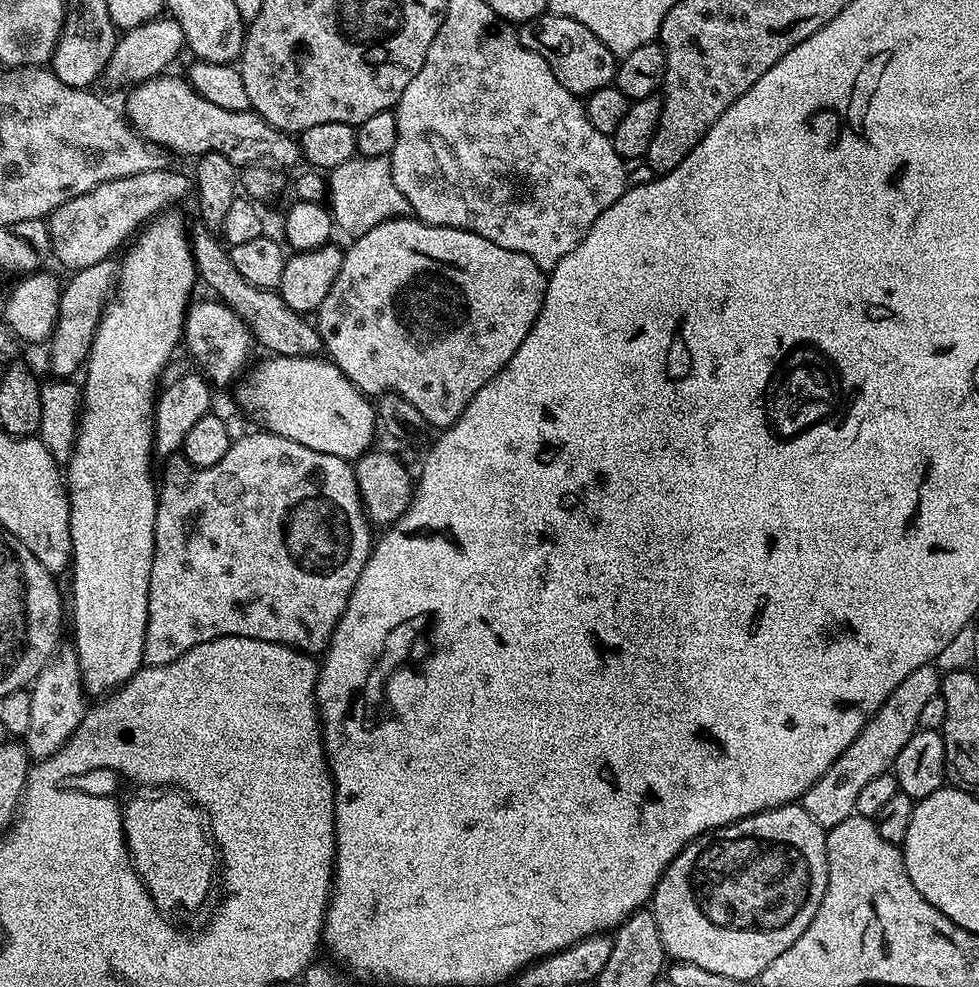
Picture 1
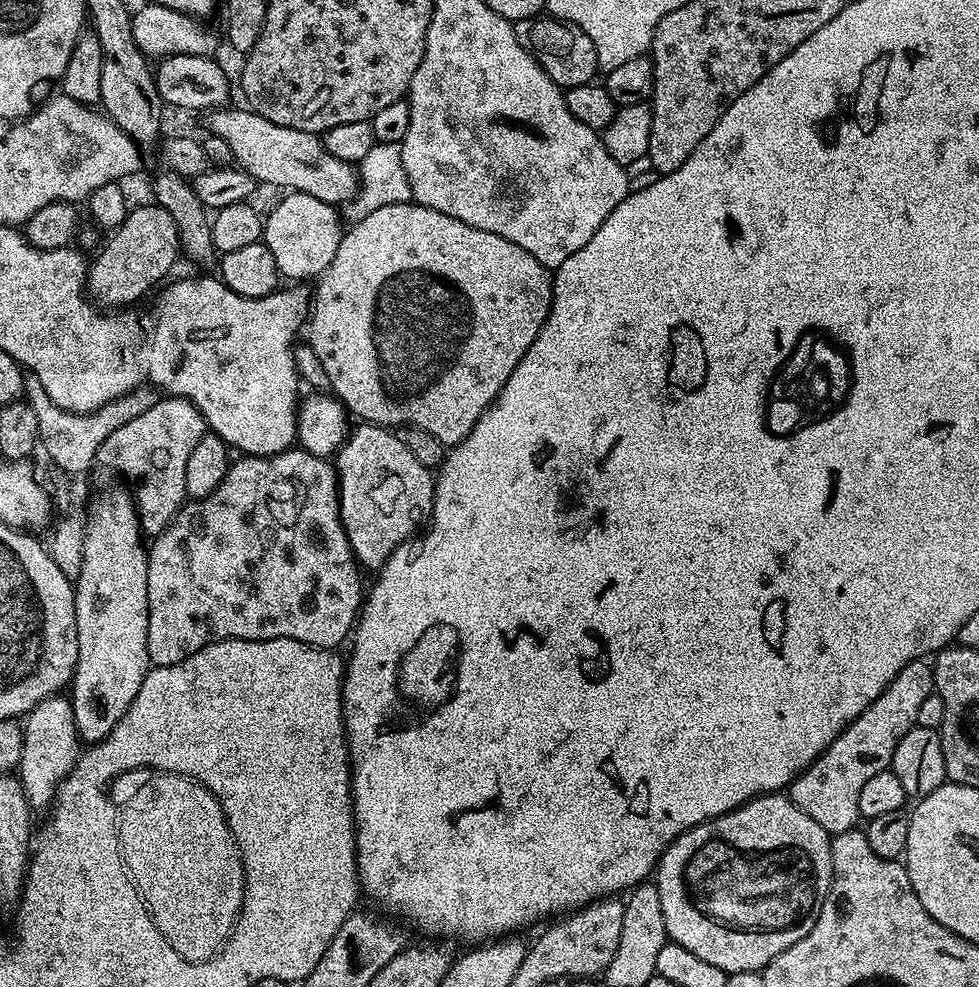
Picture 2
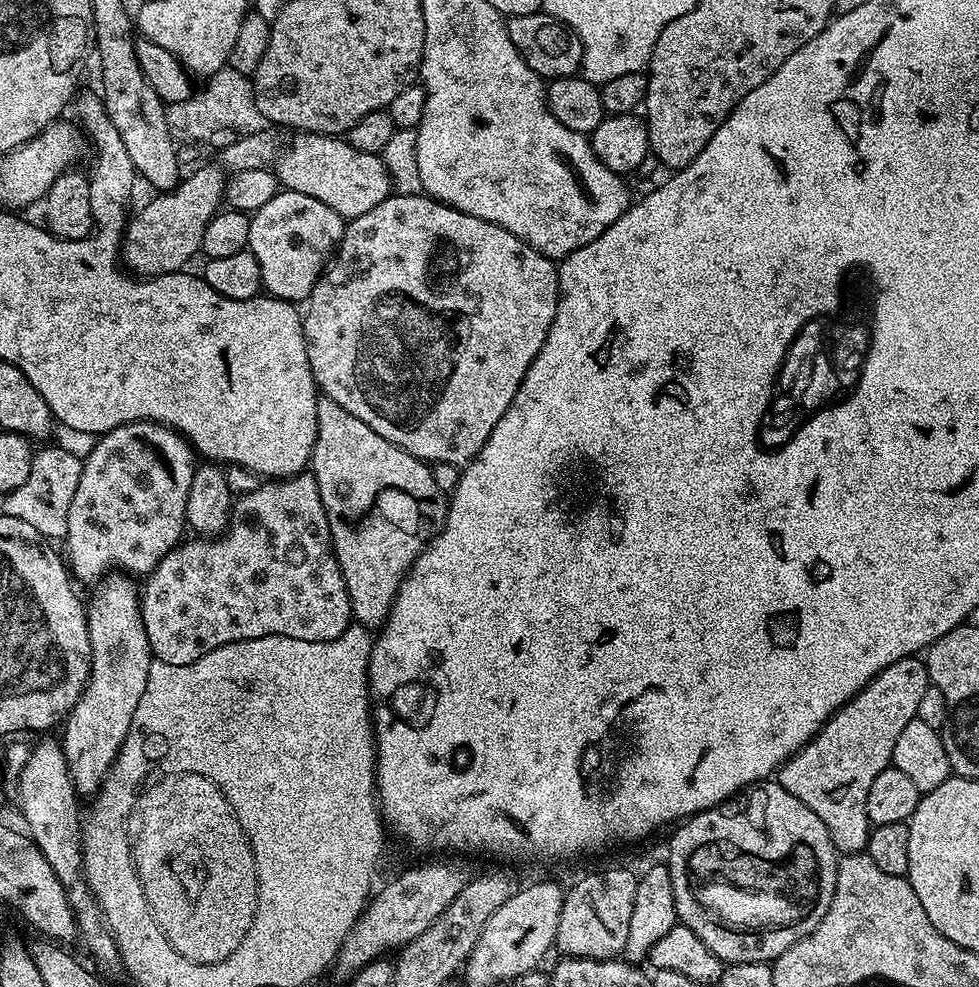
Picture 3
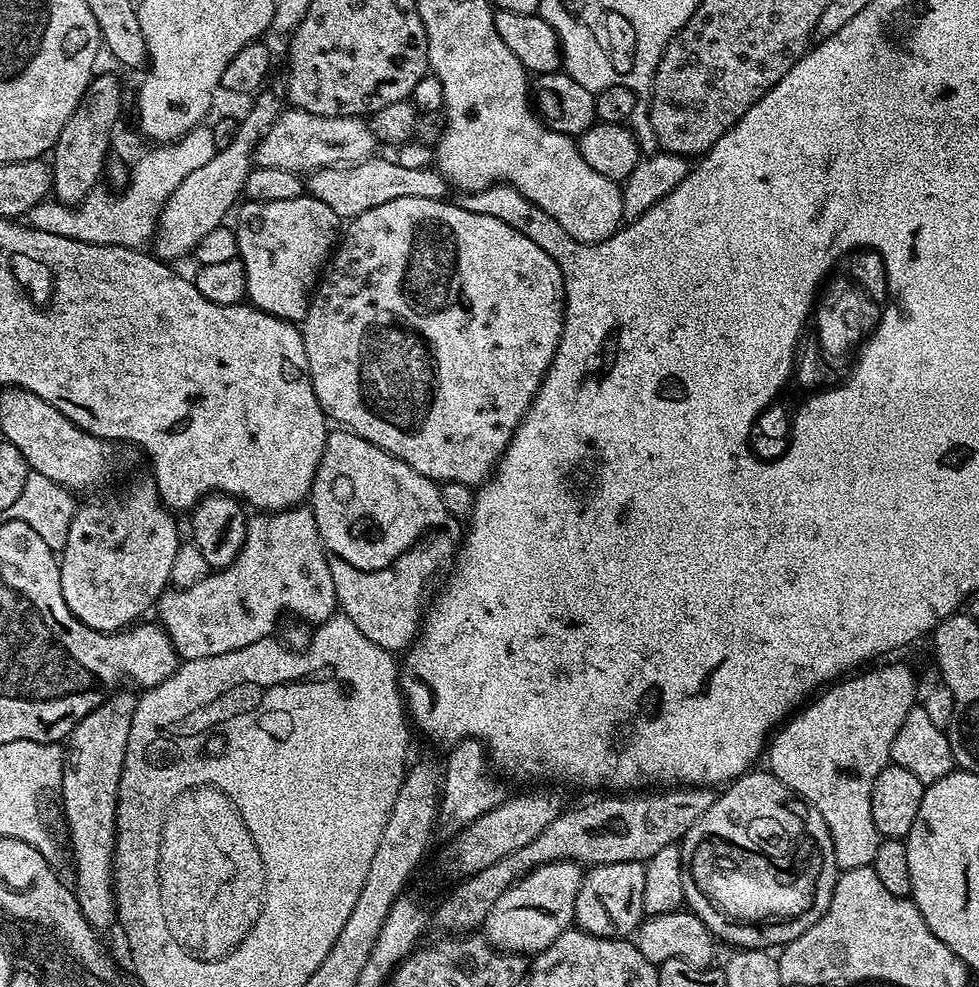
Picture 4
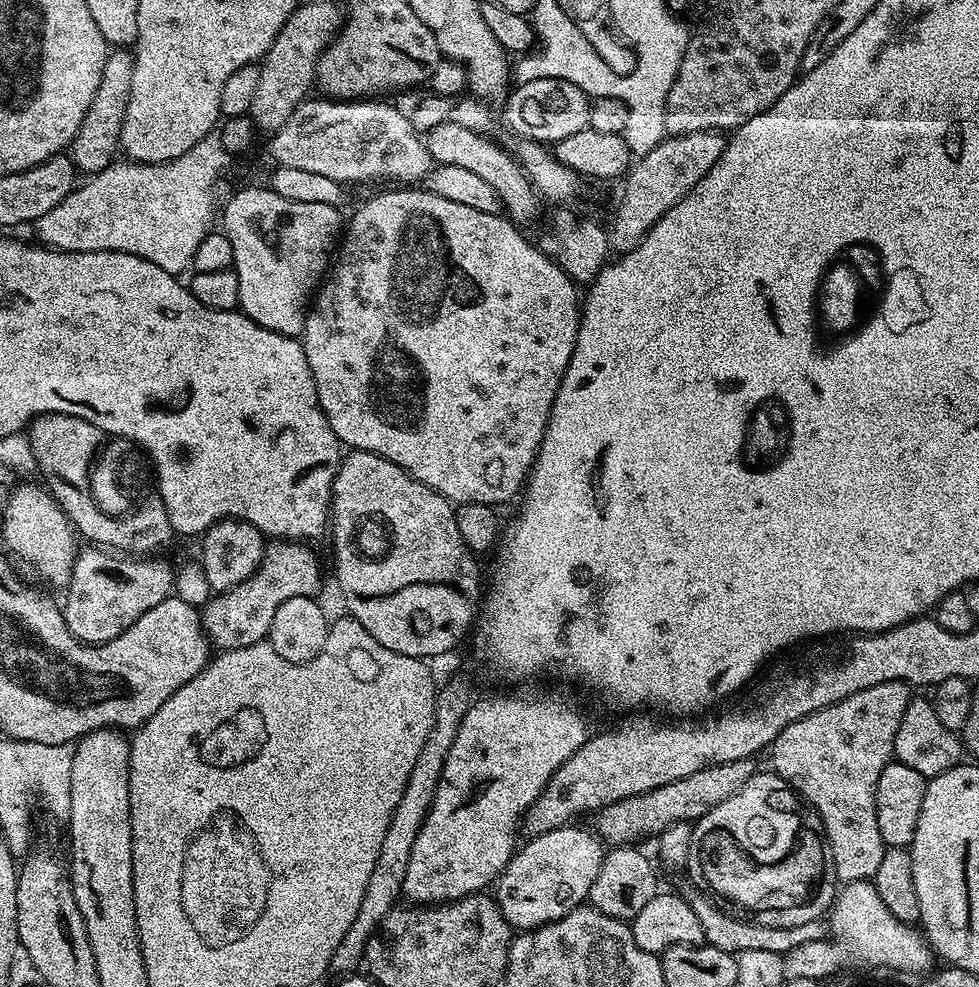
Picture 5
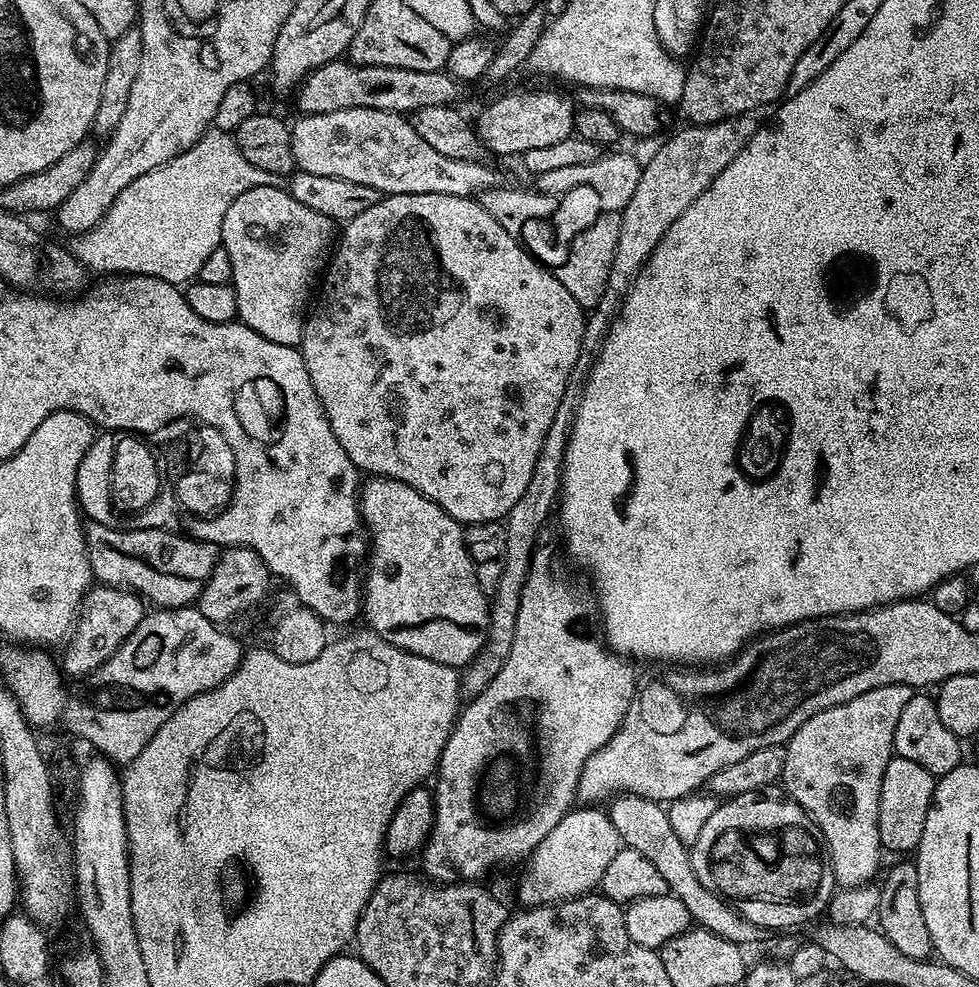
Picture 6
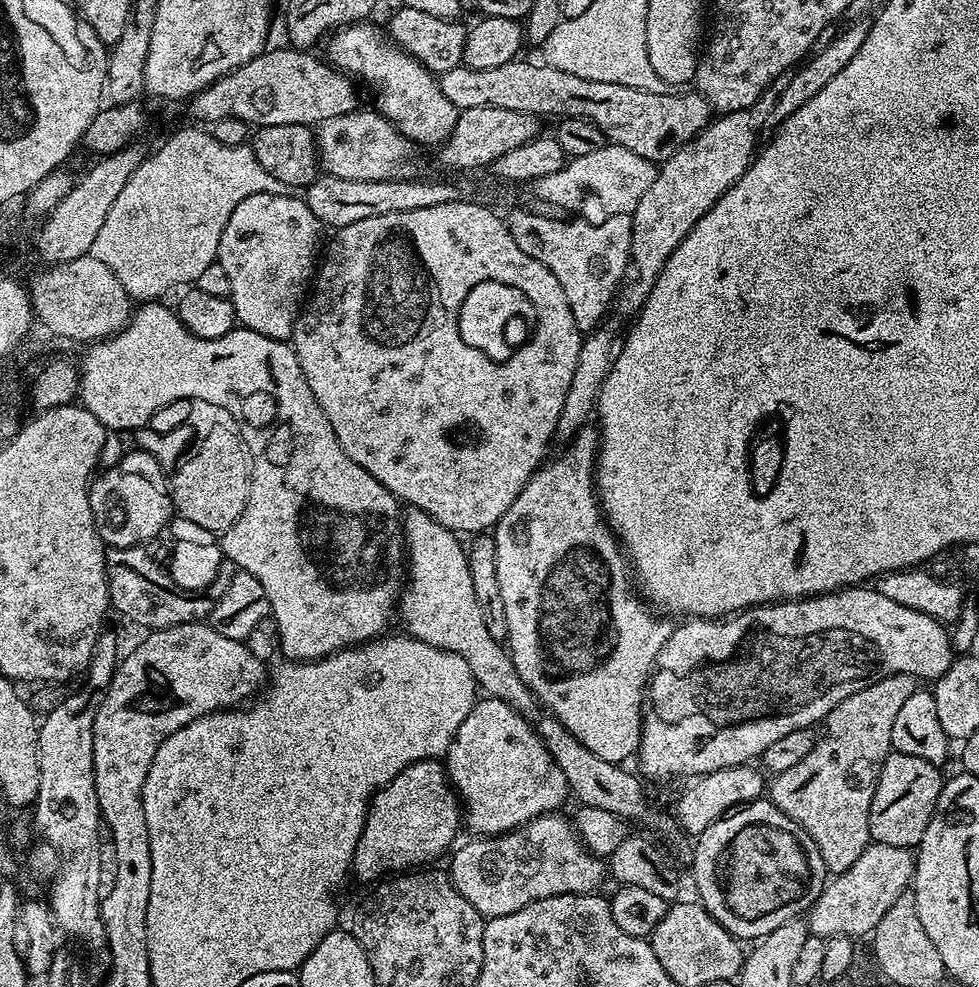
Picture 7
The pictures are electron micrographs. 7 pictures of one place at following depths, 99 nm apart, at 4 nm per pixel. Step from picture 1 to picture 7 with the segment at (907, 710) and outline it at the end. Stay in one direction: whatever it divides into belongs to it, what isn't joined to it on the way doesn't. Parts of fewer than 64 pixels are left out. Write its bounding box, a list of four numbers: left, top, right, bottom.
[771,674,916,873]

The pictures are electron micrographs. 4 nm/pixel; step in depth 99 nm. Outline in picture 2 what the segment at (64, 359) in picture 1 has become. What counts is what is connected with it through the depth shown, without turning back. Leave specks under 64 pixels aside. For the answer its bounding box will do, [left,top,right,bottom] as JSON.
[86,202,182,310]

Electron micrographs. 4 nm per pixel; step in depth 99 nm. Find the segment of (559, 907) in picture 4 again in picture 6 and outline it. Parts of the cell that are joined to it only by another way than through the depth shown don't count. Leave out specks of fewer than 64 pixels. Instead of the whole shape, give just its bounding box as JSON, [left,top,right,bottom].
[516,806,621,906]

